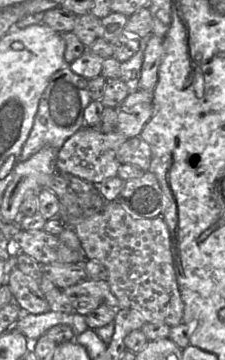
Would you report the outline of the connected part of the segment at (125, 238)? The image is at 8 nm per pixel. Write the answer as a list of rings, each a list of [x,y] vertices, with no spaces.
[[[111,201],[99,214],[80,222],[65,222],[65,224],[78,236],[86,259],[99,261],[108,270],[108,284],[112,293],[117,297],[120,308],[138,311],[148,323],[165,323],[173,327],[183,322],[183,301],[173,267],[170,233],[161,216],[139,217],[131,214],[119,202]]]

